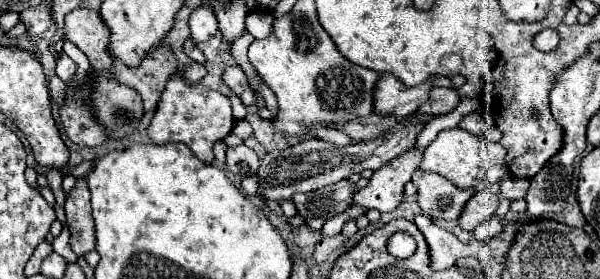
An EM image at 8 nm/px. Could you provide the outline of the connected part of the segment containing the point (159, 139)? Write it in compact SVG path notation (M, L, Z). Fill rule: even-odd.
M172 75L166 83L166 89L160 97L160 103L156 107L156 113L146 129L148 137L154 143L170 143L170 141L182 141L186 143L198 159L204 163L212 163L212 145L218 139L224 139L234 127L234 117L230 109L230 99L224 97L222 93L208 89L204 85L190 85L184 79L176 79Z

